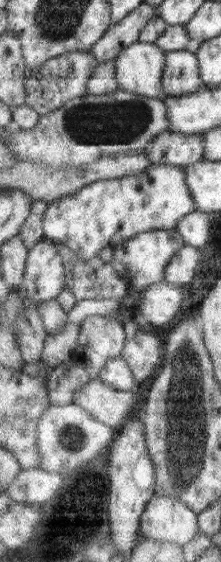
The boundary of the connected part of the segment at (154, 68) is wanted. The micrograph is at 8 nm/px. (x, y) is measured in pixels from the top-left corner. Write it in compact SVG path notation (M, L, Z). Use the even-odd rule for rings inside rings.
M138 41L115 61L121 85L126 90L164 100L171 96L164 84L168 51L158 43Z

